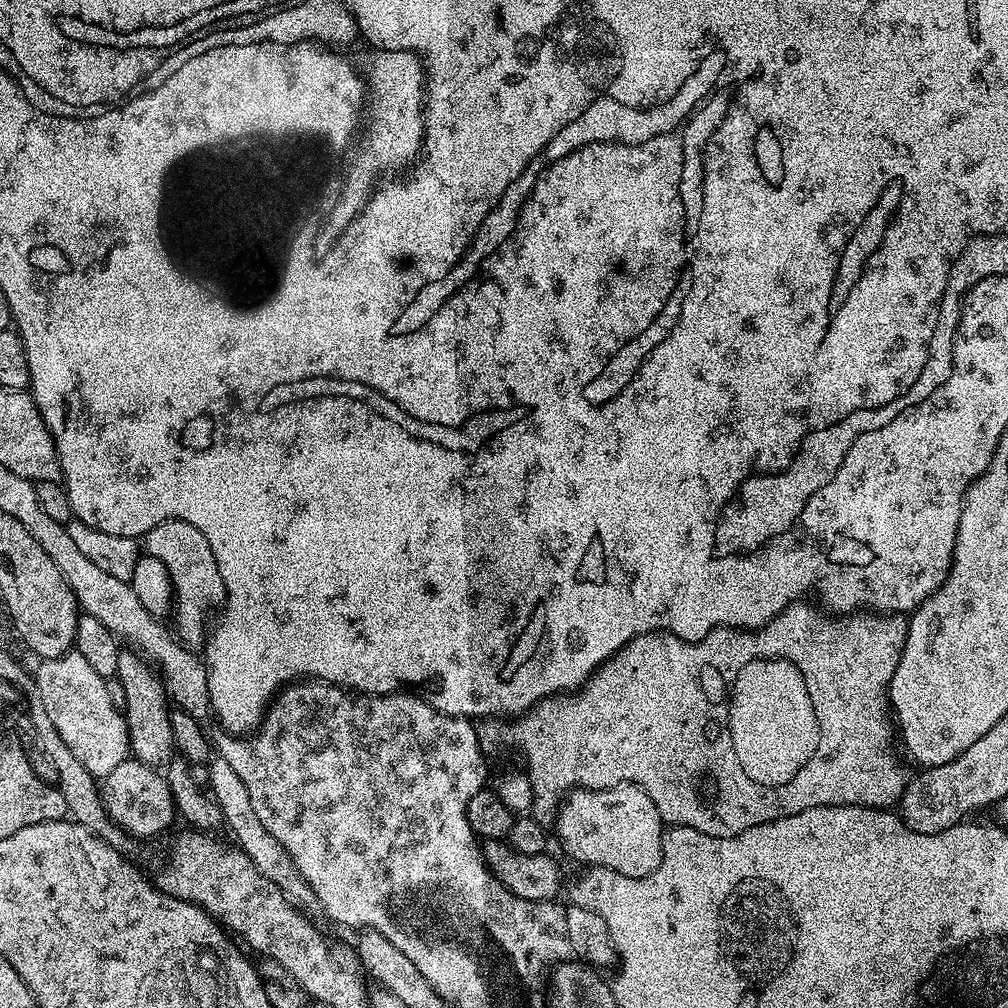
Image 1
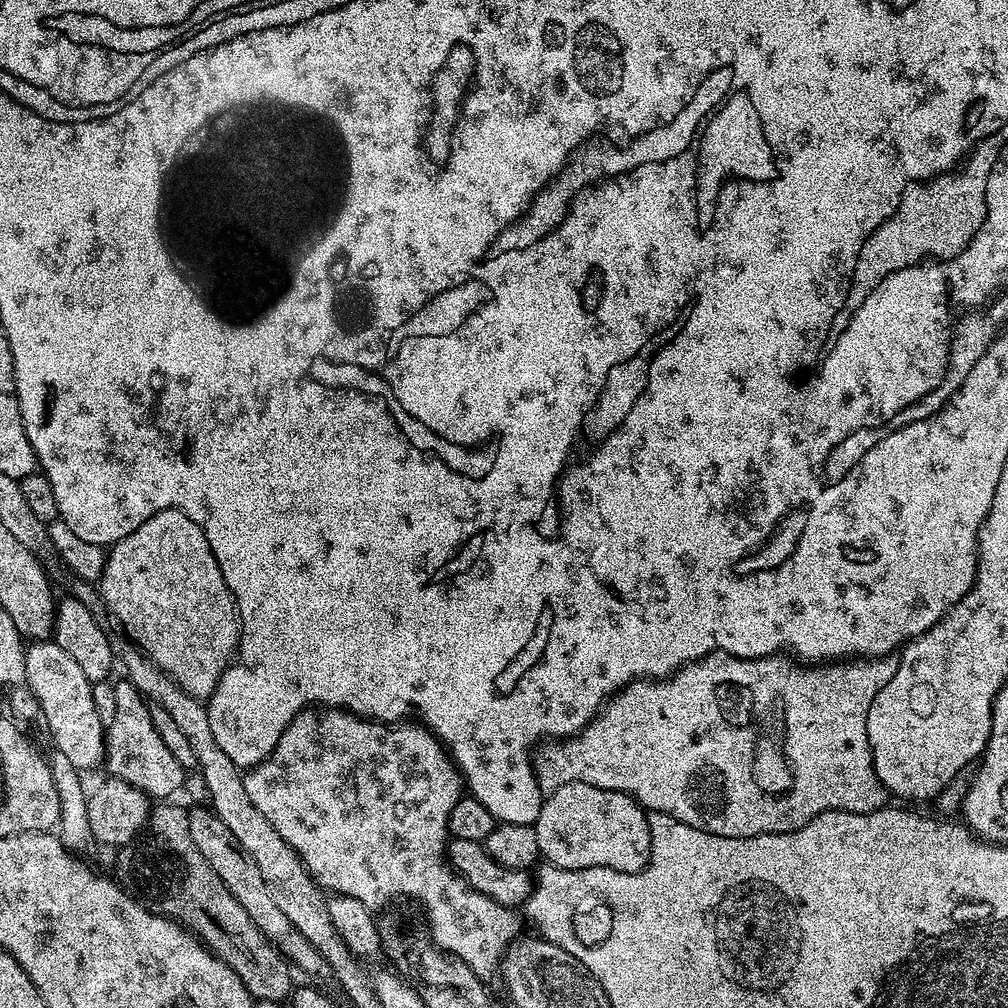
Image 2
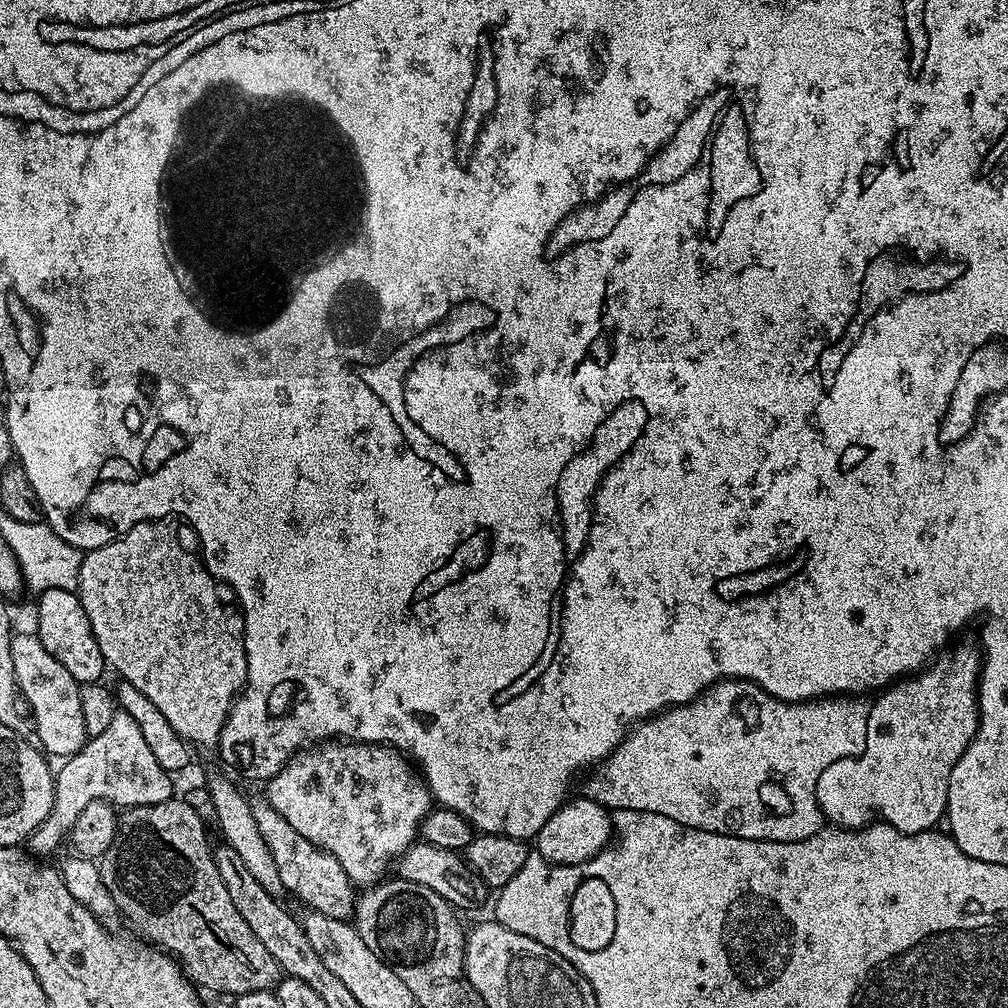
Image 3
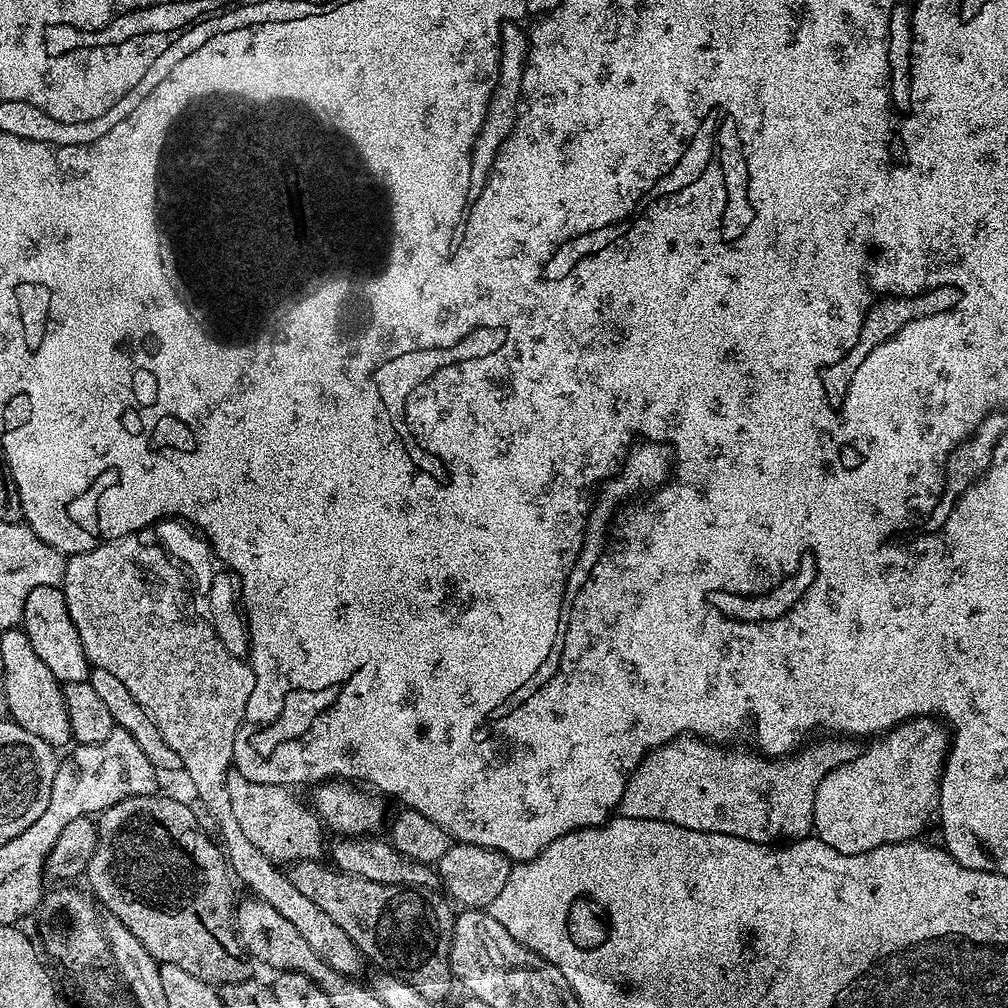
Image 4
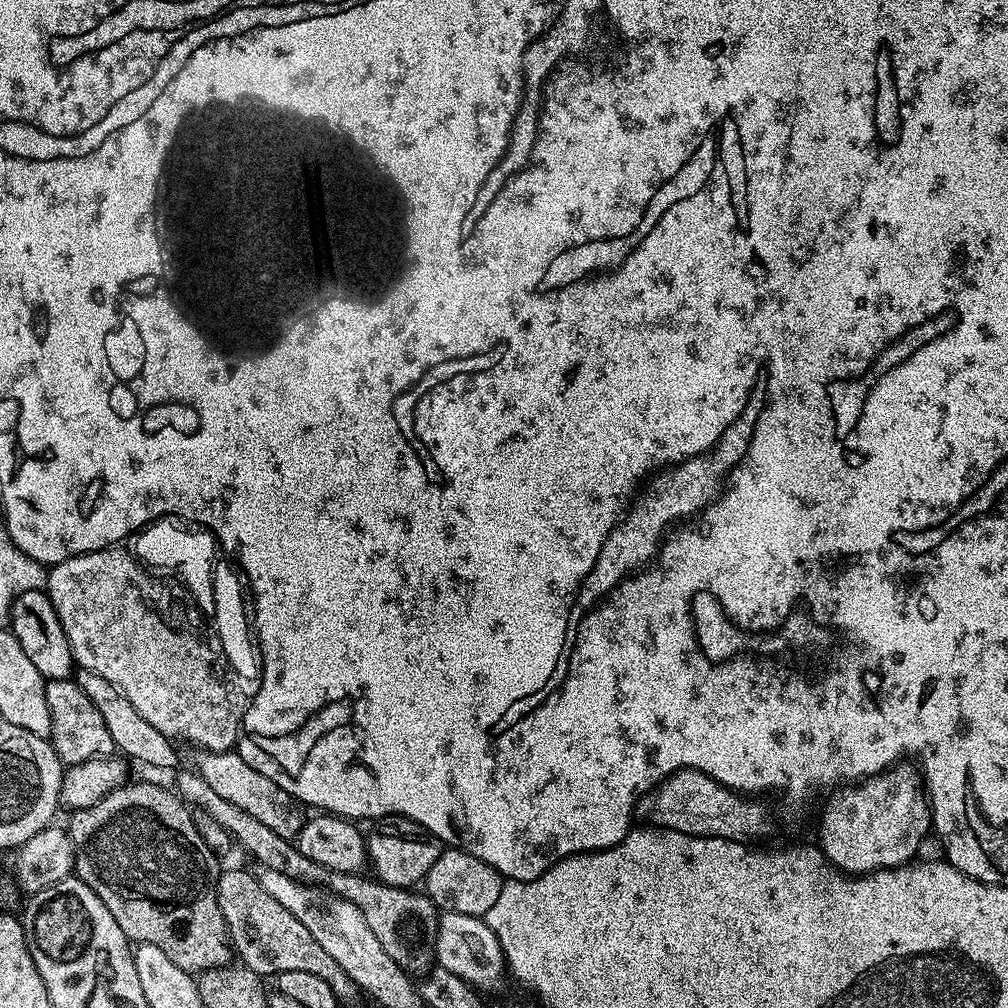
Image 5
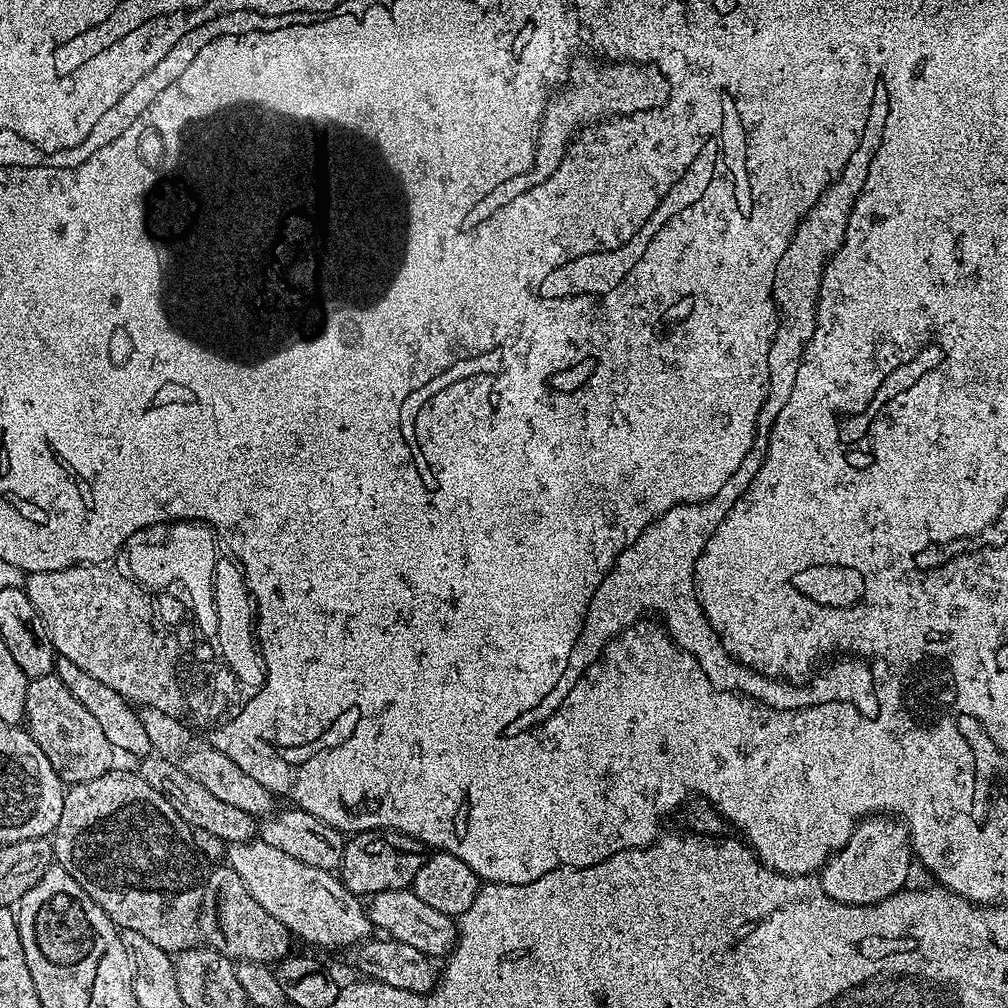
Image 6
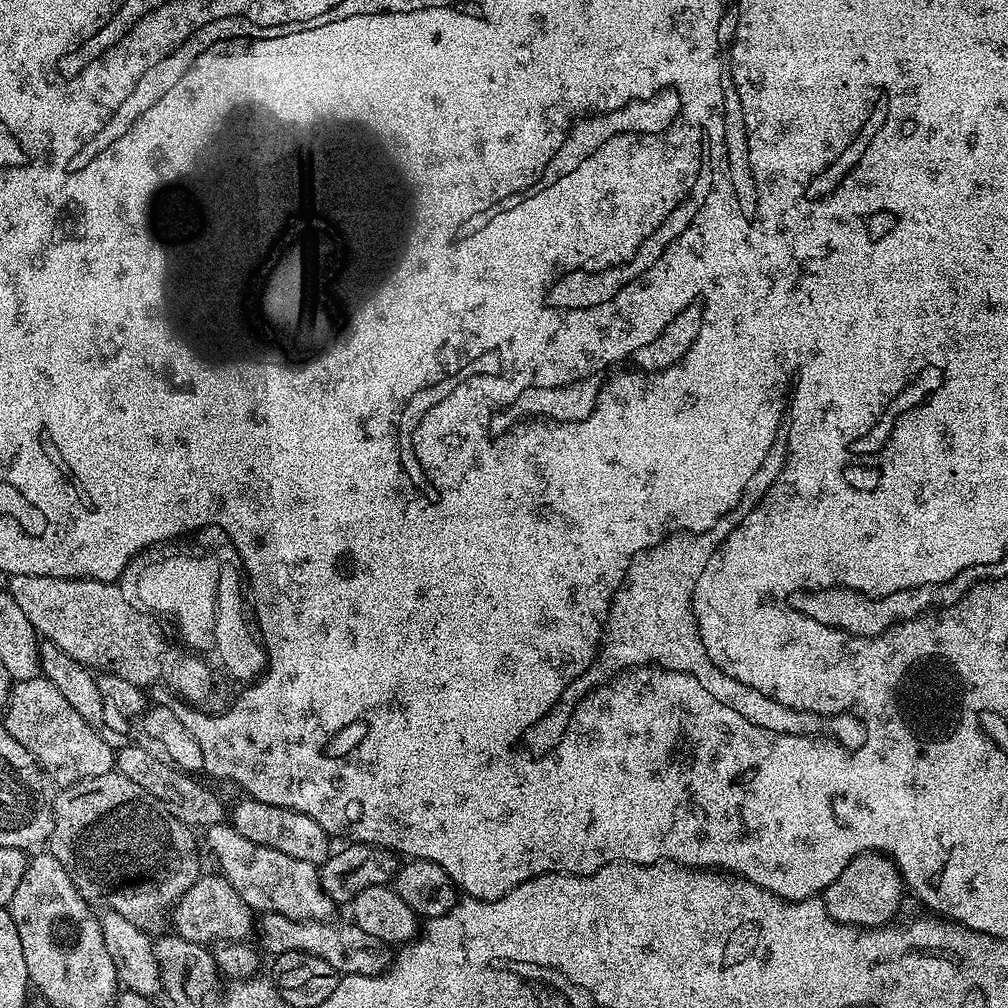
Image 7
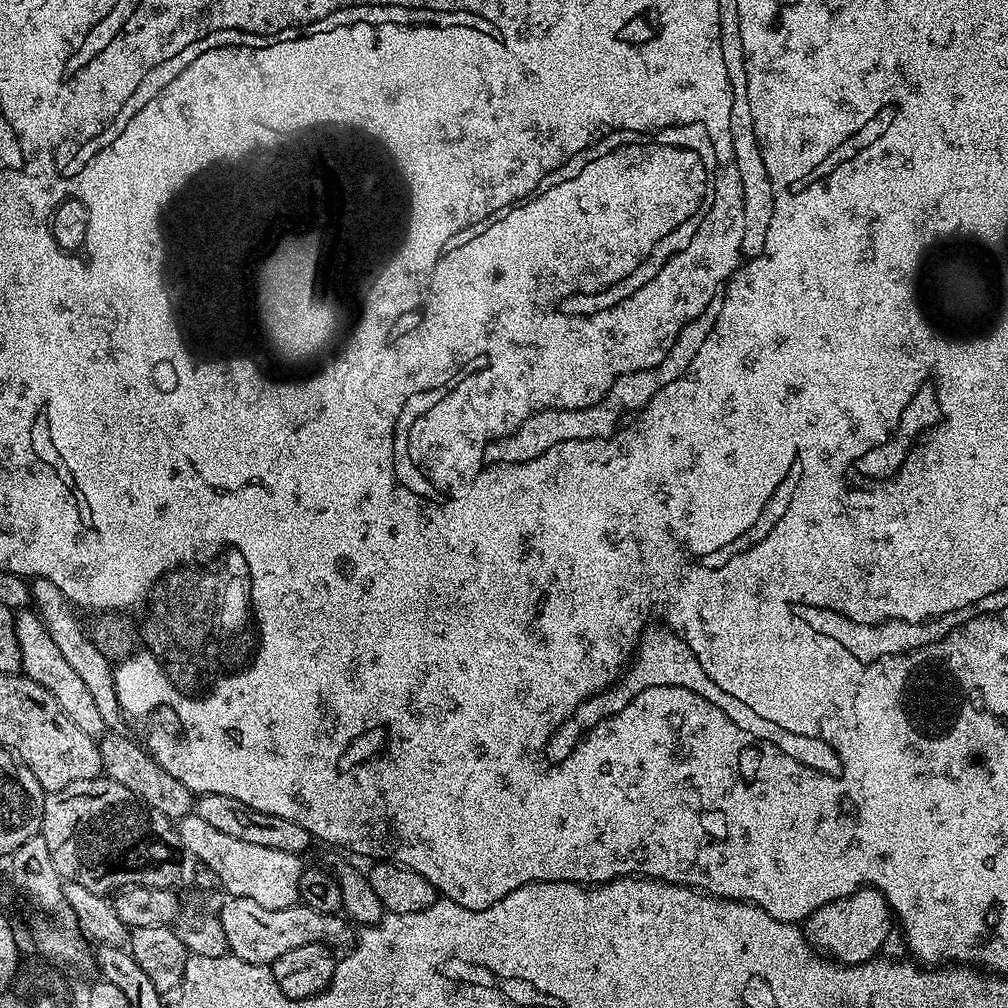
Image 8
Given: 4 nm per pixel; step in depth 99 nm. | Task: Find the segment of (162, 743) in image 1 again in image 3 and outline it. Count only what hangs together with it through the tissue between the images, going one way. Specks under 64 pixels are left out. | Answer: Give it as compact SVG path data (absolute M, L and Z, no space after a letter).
M117 710L110 726L103 734L91 737L88 743L84 745L82 750L78 750L78 754L67 757L63 761L64 764L55 773L56 793L54 794L54 802L50 814L42 822L42 826L38 826L33 830L30 837L31 851L37 857L48 856L60 843L65 843L66 835L72 831L72 823L78 818L78 814L82 814L82 810L86 810L86 806L90 806L90 802L98 802L105 800L107 804L115 806L120 810L137 808L138 806L154 806L154 802L166 802L173 799L172 792L173 777L162 766L158 766L158 758L154 758L154 753L150 751L150 746L146 742L146 737L142 735L142 729L138 726L138 722L134 722L134 718L130 718L130 714Z

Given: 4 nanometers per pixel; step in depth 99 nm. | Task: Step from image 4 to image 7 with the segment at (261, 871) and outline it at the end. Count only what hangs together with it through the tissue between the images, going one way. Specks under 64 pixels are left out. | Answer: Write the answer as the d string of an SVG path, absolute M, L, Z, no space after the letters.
M18 574L17 576L8 576L6 582L6 591L18 602L18 607L26 618L36 627L37 633L47 643L58 646L58 650L66 650L70 658L77 660L79 664L84 665L89 670L99 670L104 674L111 674L122 678L120 670L120 660L132 660L128 658L124 650L128 650L128 628L136 628L135 612L127 608L124 600L121 600L121 594L108 588L101 580L67 580L66 578L50 578L49 576L35 576L34 574Z

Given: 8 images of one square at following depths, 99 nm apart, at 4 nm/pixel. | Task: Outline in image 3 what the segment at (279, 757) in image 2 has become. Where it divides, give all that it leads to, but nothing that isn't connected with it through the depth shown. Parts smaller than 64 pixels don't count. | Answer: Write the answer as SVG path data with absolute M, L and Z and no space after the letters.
M324 742L296 753L278 774L267 781L266 803L274 806L302 838L328 851L341 863L353 886L379 884L389 875L390 866L410 845L417 843L420 823L434 807L431 792L423 776L407 756L387 744L358 744L355 742Z

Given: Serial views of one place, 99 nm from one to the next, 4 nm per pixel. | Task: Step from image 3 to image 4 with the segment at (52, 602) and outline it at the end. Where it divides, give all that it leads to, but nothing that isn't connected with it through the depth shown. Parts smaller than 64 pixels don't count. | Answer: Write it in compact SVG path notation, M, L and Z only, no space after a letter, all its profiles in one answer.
M37 586L30 590L30 594L26 594L22 630L34 654L38 654L42 662L46 662L50 674L54 674L54 678L60 681L61 685L88 679L90 665L86 658L86 650L82 648L82 638L78 638L78 630L70 618L63 587Z

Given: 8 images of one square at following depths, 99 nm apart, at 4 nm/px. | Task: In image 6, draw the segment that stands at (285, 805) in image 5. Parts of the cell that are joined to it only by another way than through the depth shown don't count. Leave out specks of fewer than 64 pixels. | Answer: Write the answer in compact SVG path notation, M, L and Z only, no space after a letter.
M147 706L139 709L139 715L146 726L146 732L150 734L150 742L155 755L164 760L169 760L174 766L178 766L194 782L199 782L210 790L210 794L215 794L217 798L222 798L222 802L230 802L230 806L238 806L238 810L246 810L257 818L267 818L273 815L274 797L262 782L257 782L255 778L250 778L246 770L242 770L222 750L215 748L203 735L192 731L188 725L183 724L178 718L167 716L162 710L149 708Z

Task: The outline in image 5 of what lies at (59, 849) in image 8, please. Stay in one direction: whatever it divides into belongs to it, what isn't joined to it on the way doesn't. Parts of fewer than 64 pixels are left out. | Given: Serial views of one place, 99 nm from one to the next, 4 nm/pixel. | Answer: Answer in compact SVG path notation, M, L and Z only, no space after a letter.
M125 782L120 788L110 790L110 794L106 794L101 800L94 802L94 806L77 808L71 813L72 821L66 824L66 831L71 836L72 848L76 851L76 867L74 869L76 879L86 882L86 886L90 886L90 890L94 890L94 894L98 894L98 898L102 898L102 906L106 906L106 910L110 910L110 914L114 914L114 922L118 922L118 926L122 926L129 941L135 942L137 945L158 946L158 950L162 950L162 954L166 954L166 958L170 958L170 962L174 962L174 966L193 974L199 974L211 968L221 968L233 963L232 945L228 942L228 932L224 929L224 919L216 901L216 880L222 871L221 861L212 853L210 846L206 846L206 842L202 842L202 834L198 834L198 830L194 826L189 805L185 804L175 791L167 792L166 789L159 788L156 784L132 783Z

